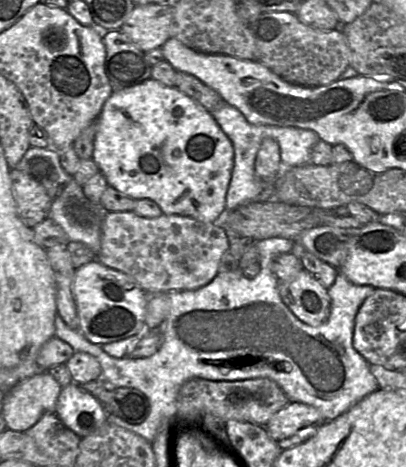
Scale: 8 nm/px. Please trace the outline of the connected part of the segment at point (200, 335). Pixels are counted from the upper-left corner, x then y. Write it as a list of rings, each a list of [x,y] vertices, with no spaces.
[[[269,238],[264,240],[259,240],[256,242],[256,246],[259,251],[259,263],[261,266],[260,273],[254,279],[248,279],[243,275],[243,270],[239,269],[232,273],[224,273],[217,274],[217,276],[207,285],[195,289],[195,290],[187,290],[187,291],[168,291],[168,295],[170,298],[170,312],[168,317],[163,321],[163,323],[157,329],[160,331],[162,336],[162,344],[159,350],[152,356],[147,358],[131,358],[126,357],[131,352],[133,347],[139,342],[139,340],[144,336],[144,331],[142,333],[138,333],[133,335],[127,339],[106,343],[104,345],[93,344],[86,339],[86,337],[80,332],[79,329],[70,328],[61,318],[60,315],[56,315],[55,318],[55,336],[60,338],[61,340],[68,343],[75,352],[84,352],[94,356],[100,363],[102,370],[102,377],[107,380],[113,387],[121,388],[121,387],[131,387],[138,389],[141,391],[149,402],[150,413],[148,417],[139,424],[130,424],[123,419],[119,418],[116,415],[111,413],[107,416],[107,421],[111,424],[119,426],[128,431],[134,432],[143,438],[145,438],[149,442],[153,442],[156,436],[159,434],[161,430],[166,430],[166,447],[170,449],[170,441],[173,434],[176,432],[177,428],[174,424],[172,417],[177,412],[177,397],[181,386],[188,380],[192,378],[201,378],[211,381],[242,381],[247,379],[256,379],[256,378],[266,378],[274,381],[277,385],[282,389],[290,402],[303,403],[309,406],[316,408],[321,415],[323,416],[325,421],[333,420],[346,411],[348,411],[352,406],[357,404],[367,395],[371,394],[378,388],[377,381],[375,377],[370,372],[369,363],[362,357],[353,347],[353,330],[355,324],[355,318],[357,312],[365,301],[365,299],[370,296],[376,289],[372,286],[368,285],[355,285],[351,283],[344,275],[337,273],[335,281],[333,285],[328,289],[328,294],[330,297],[331,307],[330,314],[328,319],[320,326],[312,327],[300,321],[284,304],[282,298],[279,293],[279,280],[272,272],[272,261],[274,257],[284,253],[290,253],[293,249],[293,240],[286,238]]]

